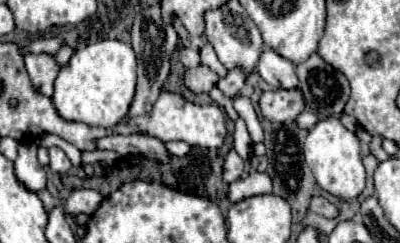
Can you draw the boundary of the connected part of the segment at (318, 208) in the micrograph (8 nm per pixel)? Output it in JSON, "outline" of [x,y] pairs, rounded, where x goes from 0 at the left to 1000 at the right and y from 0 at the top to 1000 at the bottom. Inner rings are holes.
{"outline":[[[783,811],[773,860],[778,860],[783,877],[813,893],[813,901],[838,901],[838,893],[848,885],[848,852],[838,852],[833,835],[823,835],[823,827],[808,819],[808,811]]]}

